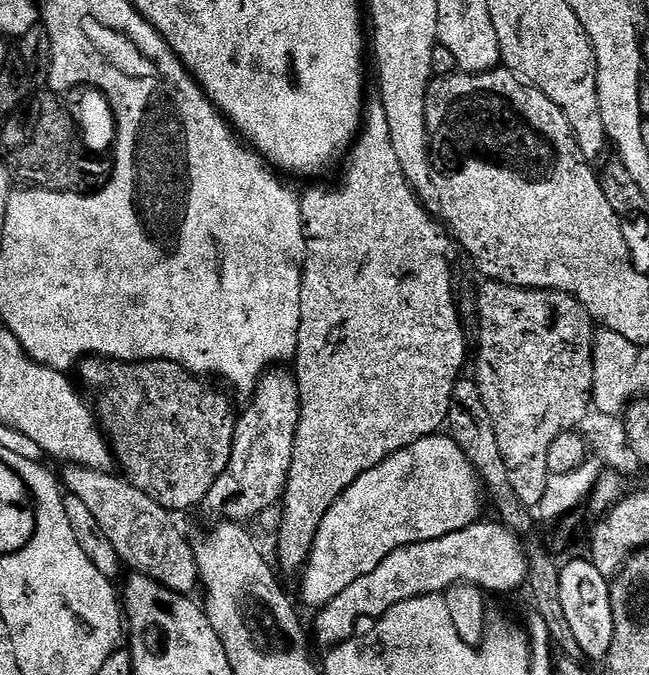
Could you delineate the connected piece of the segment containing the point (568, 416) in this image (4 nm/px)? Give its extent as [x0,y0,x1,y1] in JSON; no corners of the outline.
[474,280,594,510]

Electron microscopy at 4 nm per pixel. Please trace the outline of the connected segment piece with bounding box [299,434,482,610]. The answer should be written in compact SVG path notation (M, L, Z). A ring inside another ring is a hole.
M448 434L427 436L414 442L409 448L398 450L386 458L374 470L362 474L326 510L322 526L312 543L308 563L302 569L300 596L312 607L319 610L337 598L358 578L377 570L379 564L394 550L410 546L414 542L430 542L434 538L446 538L446 534L462 530L477 523L480 516L480 494L482 483L466 454Z

